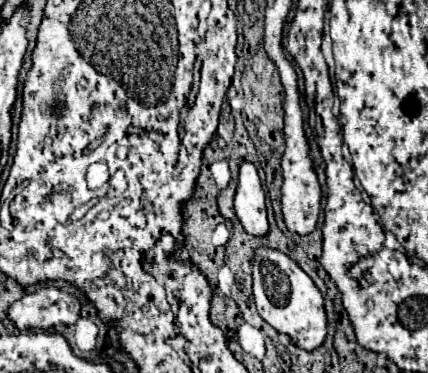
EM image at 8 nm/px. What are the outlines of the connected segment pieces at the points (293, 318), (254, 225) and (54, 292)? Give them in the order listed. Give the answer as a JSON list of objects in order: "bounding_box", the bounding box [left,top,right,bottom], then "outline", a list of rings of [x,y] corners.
[{"bounding_box":[252,248,328,350],"outline":[[[258,248],[252,260],[252,278],[254,278],[254,298],[258,314],[274,326],[280,334],[286,334],[298,348],[316,350],[324,344],[328,334],[324,298],[314,286],[310,276],[292,262],[286,254],[272,248]]]},{"bounding_box":[234,162,268,236],"outline":[[[242,162],[238,190],[234,200],[236,214],[244,226],[244,230],[252,236],[266,236],[268,234],[268,218],[266,218],[266,200],[262,182],[254,164]]]},{"bounding_box":[8,288,76,330],"outline":[[[42,288],[10,304],[8,320],[18,330],[48,330],[60,324],[72,324],[76,322],[76,298],[58,288]]]}]

